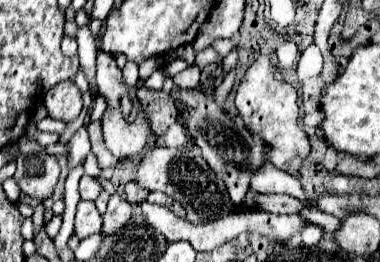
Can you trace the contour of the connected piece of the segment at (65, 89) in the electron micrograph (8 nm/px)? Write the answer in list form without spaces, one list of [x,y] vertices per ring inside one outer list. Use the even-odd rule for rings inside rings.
[[[63,80],[51,90],[45,92],[43,102],[49,110],[49,116],[55,120],[71,122],[79,116],[81,112],[81,90],[73,80]]]

